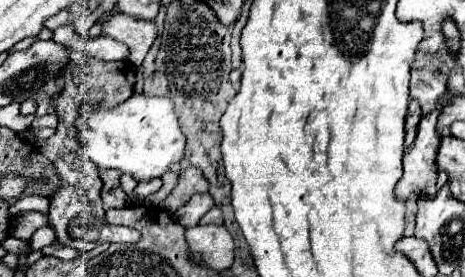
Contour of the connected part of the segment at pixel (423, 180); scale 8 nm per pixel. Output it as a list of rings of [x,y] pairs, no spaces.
[[[438,110],[424,116],[418,126],[418,136],[414,144],[404,152],[404,174],[398,180],[394,194],[396,200],[406,202],[410,196],[436,196],[436,180],[434,172],[434,148],[438,148],[438,132],[436,132]]]

